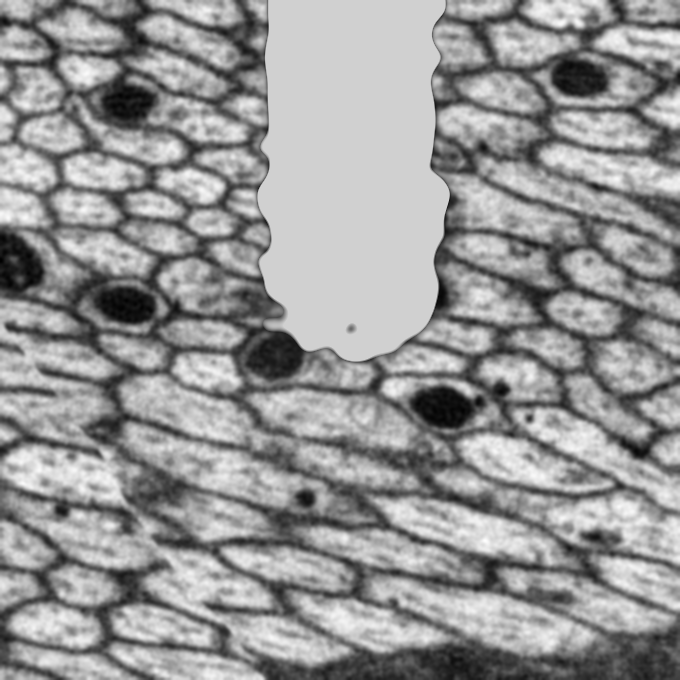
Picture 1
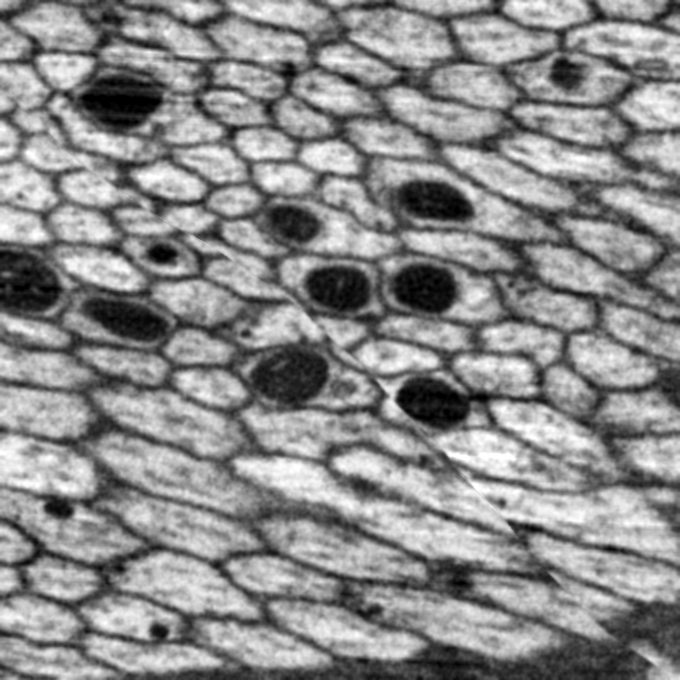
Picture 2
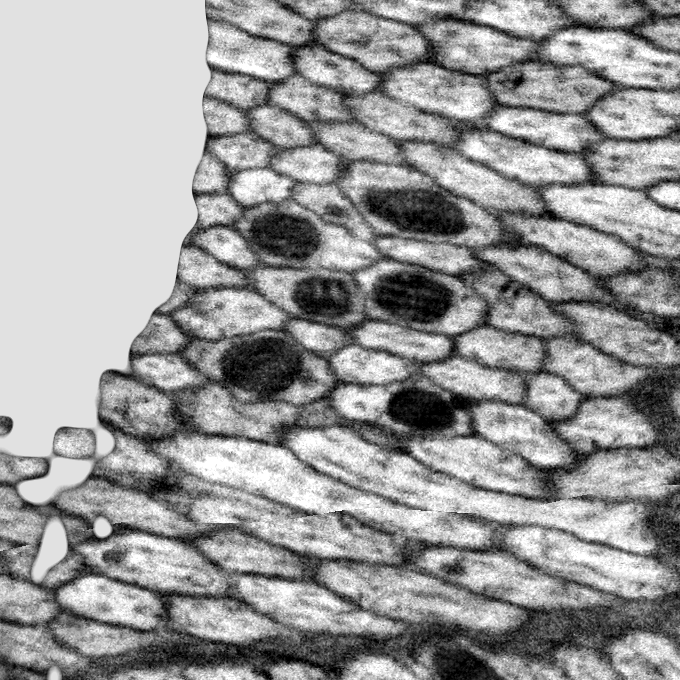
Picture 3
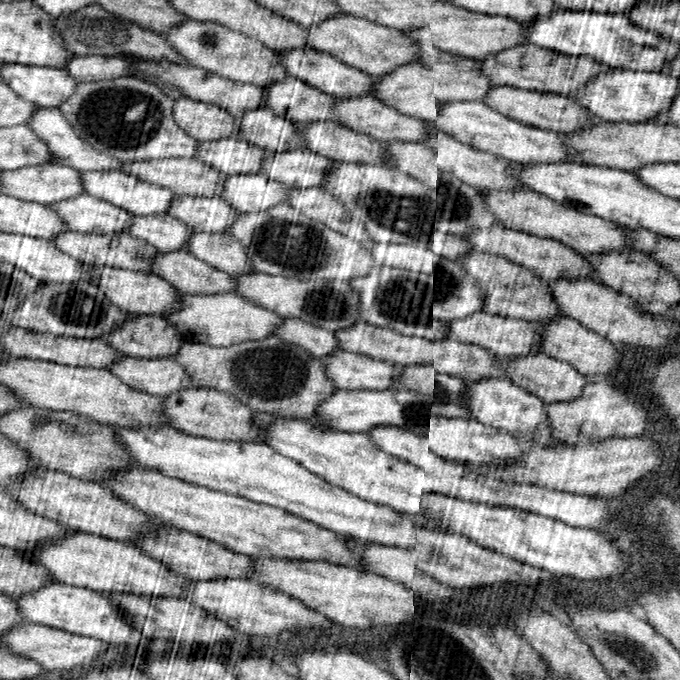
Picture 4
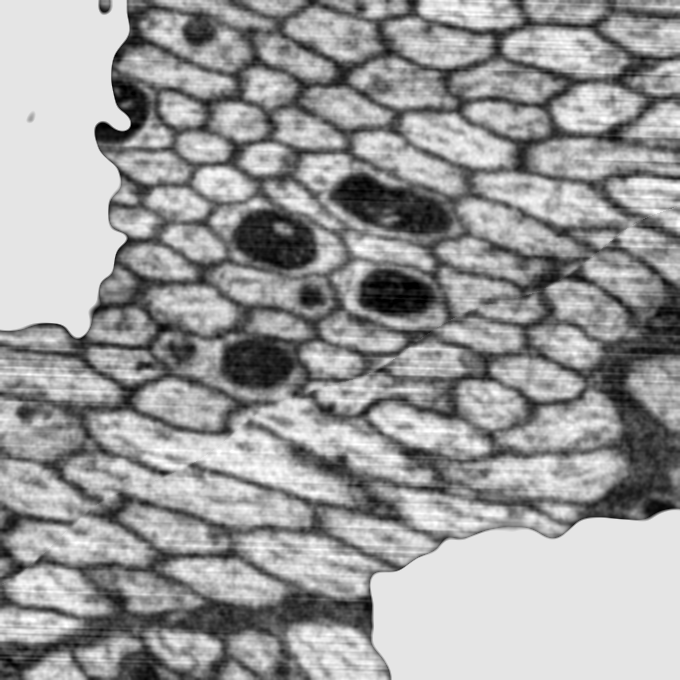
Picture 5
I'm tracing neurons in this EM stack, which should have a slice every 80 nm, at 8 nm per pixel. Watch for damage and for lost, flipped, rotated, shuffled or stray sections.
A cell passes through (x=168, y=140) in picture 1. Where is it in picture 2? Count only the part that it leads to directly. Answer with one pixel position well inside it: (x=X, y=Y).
(x=84, y=135)

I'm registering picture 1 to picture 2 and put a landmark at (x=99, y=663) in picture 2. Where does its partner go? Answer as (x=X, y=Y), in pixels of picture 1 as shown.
(x=98, y=664)

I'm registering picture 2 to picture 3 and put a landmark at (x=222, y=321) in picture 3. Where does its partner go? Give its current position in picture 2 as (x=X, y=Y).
(x=246, y=329)

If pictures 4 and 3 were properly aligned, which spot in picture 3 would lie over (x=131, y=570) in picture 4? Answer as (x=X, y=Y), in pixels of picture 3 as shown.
(x=144, y=557)

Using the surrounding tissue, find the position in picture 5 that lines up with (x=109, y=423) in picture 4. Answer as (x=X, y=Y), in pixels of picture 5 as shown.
(x=100, y=417)

